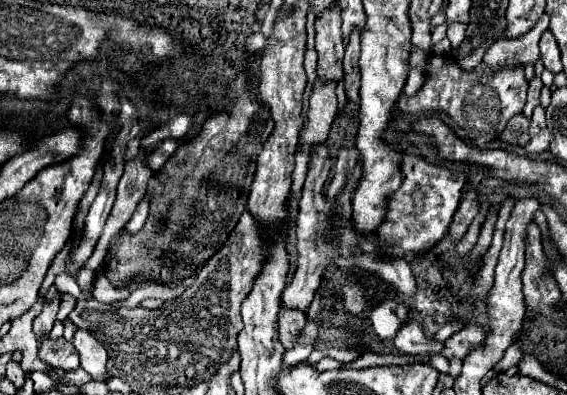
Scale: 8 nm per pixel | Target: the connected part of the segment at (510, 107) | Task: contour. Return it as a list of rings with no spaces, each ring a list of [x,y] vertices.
[[[433,54],[429,58],[429,64],[427,64],[427,74],[425,74],[425,84],[423,88],[415,94],[415,96],[405,96],[401,94],[399,96],[399,102],[397,102],[397,108],[399,112],[403,114],[417,114],[417,112],[423,112],[423,110],[435,110],[435,112],[445,112],[451,120],[455,120],[455,124],[465,130],[465,136],[469,140],[473,140],[475,146],[485,146],[485,142],[491,142],[495,140],[507,126],[507,122],[515,116],[515,114],[521,114],[523,106],[525,106],[525,96],[527,96],[527,82],[523,78],[523,66],[517,66],[513,70],[507,70],[503,68],[501,72],[491,72],[487,70],[485,74],[473,70],[473,72],[463,72],[459,66],[457,66],[457,60],[451,58],[451,56],[437,56]]]

